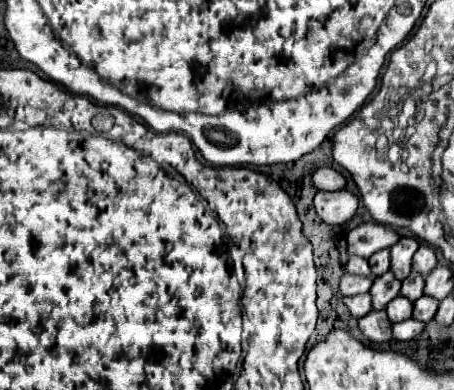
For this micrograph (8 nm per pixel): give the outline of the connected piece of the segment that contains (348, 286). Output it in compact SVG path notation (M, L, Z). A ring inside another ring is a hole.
M344 274L340 280L340 294L342 296L354 296L354 294L364 294L370 290L372 286L372 276L364 278L364 276L352 276L352 274Z

